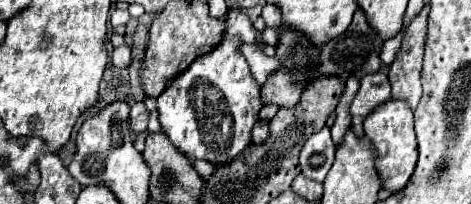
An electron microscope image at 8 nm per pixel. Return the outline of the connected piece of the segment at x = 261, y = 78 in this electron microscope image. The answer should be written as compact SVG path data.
M246 43L242 47L242 53L244 53L244 57L246 57L246 61L254 73L254 79L260 85L264 85L278 69L282 69L282 61L264 55L262 49L258 47L258 43Z

